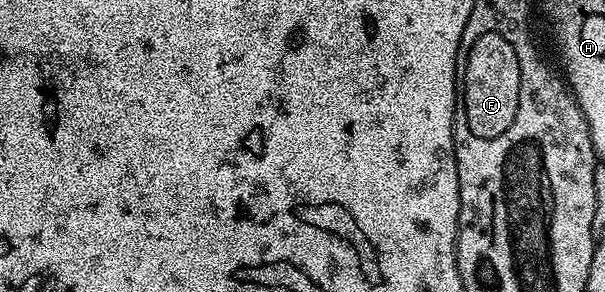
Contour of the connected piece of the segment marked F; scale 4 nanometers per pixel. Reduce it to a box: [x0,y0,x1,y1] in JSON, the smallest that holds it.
[456,30,522,136]

